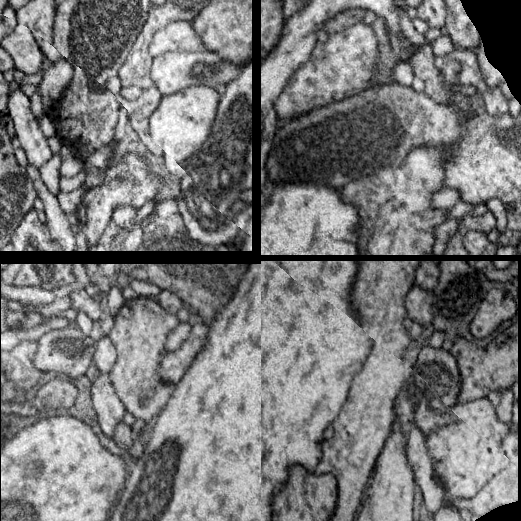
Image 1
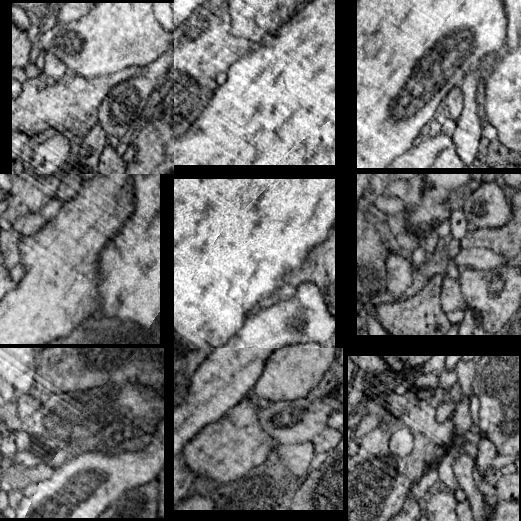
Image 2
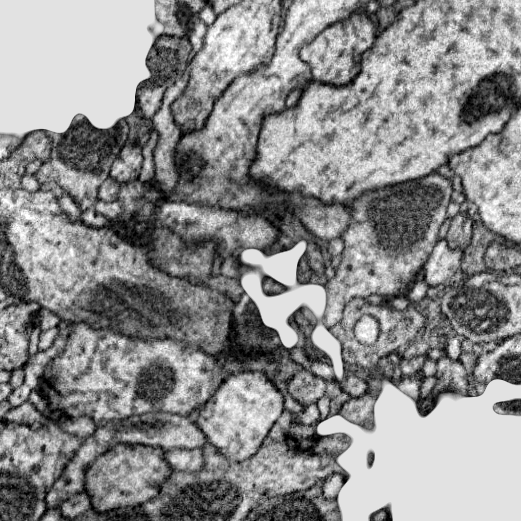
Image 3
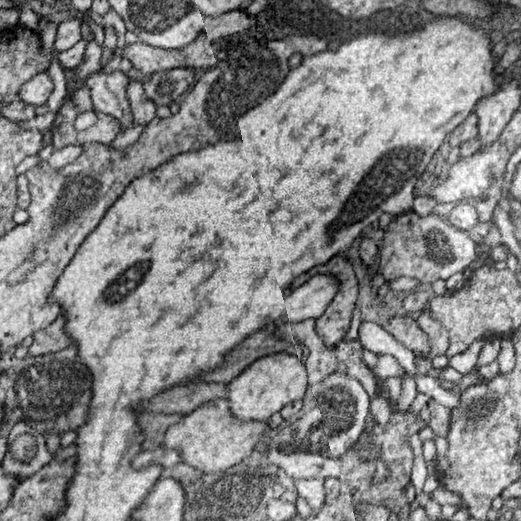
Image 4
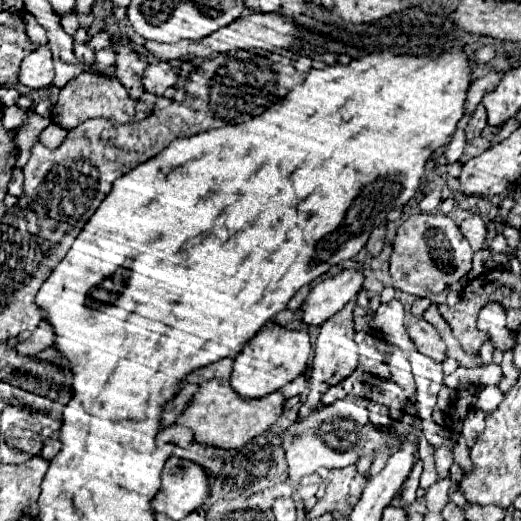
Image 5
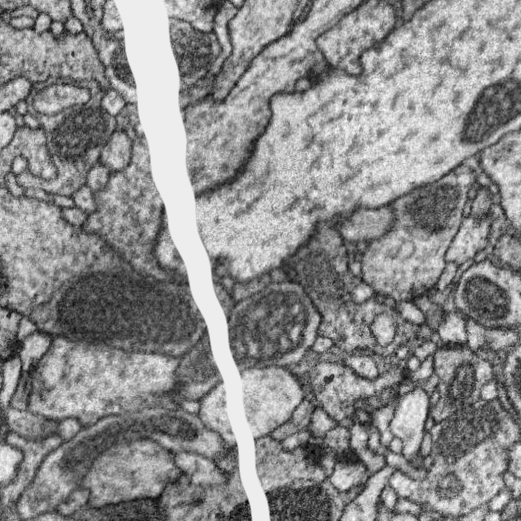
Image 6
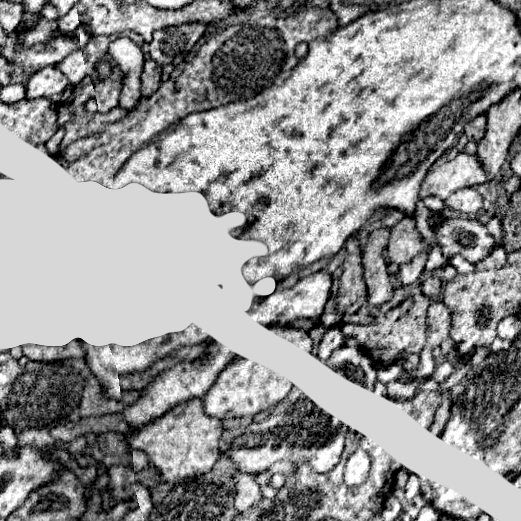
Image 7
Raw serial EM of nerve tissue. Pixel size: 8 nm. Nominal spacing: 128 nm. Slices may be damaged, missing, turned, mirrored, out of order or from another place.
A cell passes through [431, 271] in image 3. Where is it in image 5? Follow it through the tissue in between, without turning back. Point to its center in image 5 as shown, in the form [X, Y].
[515, 90]

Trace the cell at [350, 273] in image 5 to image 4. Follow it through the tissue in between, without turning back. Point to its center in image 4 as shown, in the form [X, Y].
[307, 303]

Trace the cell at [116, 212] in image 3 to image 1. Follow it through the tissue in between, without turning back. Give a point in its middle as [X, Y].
[443, 232]

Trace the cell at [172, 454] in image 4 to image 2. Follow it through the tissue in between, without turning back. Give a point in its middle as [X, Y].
[178, 479]

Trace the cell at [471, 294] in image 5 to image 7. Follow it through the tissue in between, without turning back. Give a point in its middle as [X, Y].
[479, 299]

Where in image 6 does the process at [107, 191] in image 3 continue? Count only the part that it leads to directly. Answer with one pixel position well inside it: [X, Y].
[100, 176]

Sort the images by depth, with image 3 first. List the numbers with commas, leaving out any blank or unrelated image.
3, 6, 1, 2, 7, 4, 5

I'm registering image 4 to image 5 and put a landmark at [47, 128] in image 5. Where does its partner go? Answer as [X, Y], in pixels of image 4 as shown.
[51, 138]

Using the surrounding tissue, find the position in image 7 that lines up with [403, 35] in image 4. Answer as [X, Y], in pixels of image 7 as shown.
[416, 18]

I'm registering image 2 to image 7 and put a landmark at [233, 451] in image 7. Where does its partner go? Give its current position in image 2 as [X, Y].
[297, 421]

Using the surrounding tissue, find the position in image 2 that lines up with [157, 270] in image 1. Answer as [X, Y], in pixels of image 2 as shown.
[384, 267]

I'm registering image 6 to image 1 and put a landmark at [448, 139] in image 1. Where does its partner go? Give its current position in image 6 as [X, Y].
[22, 266]

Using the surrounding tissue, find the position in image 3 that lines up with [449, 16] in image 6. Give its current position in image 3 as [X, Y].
[433, 20]

